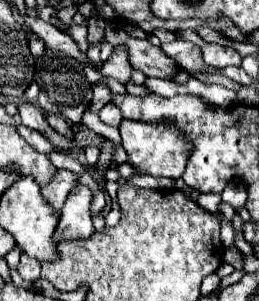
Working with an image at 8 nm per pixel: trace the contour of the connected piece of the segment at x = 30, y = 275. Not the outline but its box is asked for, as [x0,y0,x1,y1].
[19,252,41,282]

